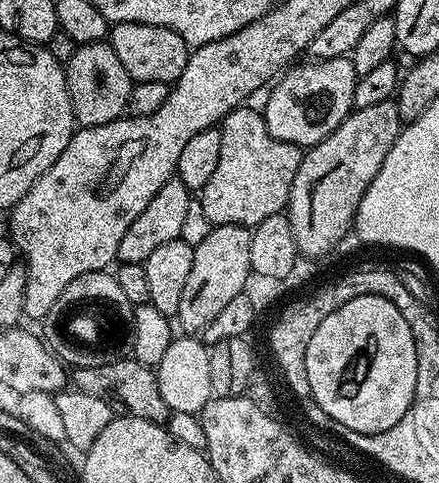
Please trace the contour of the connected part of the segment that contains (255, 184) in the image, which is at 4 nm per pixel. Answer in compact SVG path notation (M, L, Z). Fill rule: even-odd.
M249 108L233 109L219 122L219 164L211 179L199 190L199 203L210 226L252 227L263 223L263 219L271 219L271 215L282 212L289 204L291 183L295 183L302 150L275 139L275 135L267 131L264 116Z

